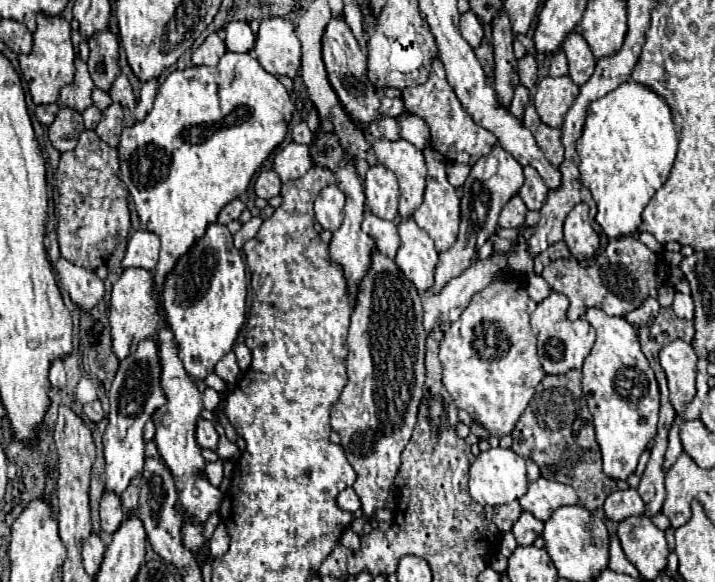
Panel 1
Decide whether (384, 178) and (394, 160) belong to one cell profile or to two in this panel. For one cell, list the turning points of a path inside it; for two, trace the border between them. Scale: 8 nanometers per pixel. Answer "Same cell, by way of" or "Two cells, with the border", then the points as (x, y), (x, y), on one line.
Two cells, with the border (379, 164), (388, 167), (388, 169), (390, 169), (390, 171), (393, 171), (394, 175), (396, 175), (397, 177), (399, 183), (399, 218)

